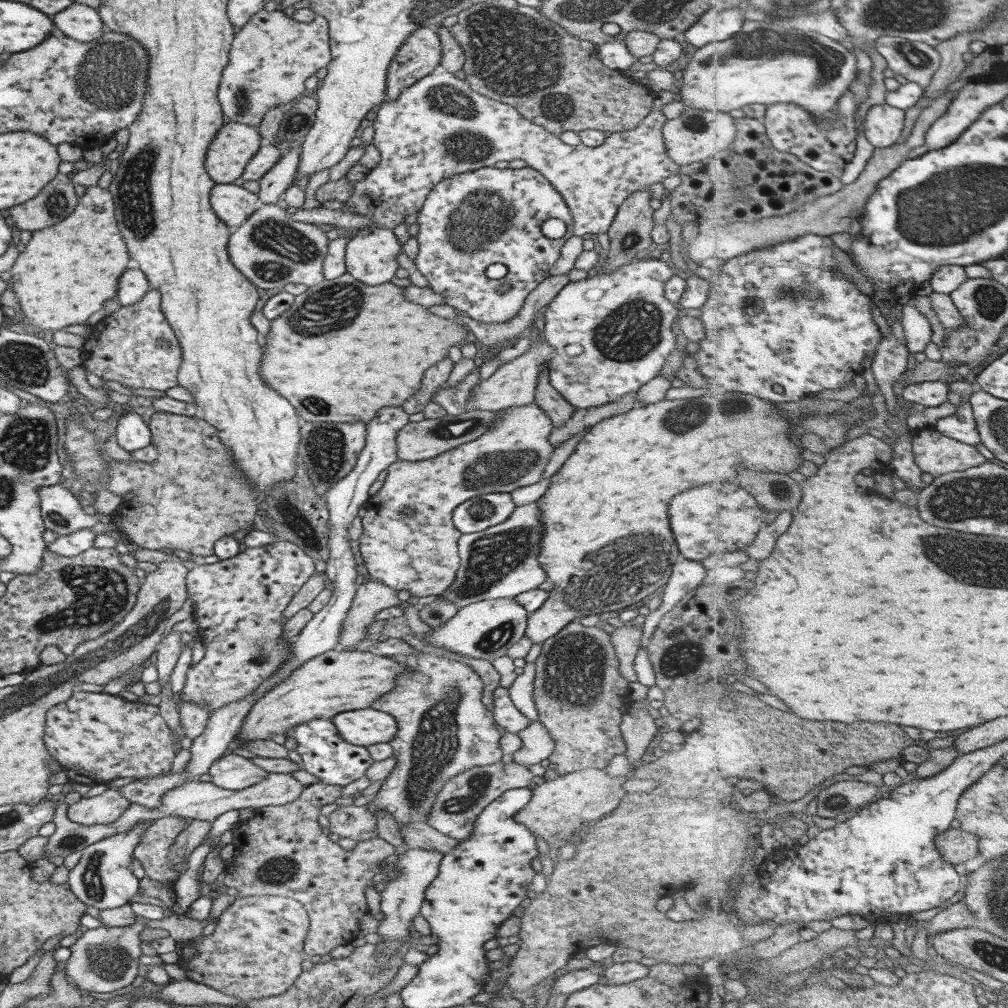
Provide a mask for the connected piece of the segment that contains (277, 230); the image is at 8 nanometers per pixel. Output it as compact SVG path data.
M260 204L248 220L232 229L227 249L232 265L254 286L272 290L290 283L320 284L325 279L322 262L329 242L320 226L292 220L291 210L283 204Z

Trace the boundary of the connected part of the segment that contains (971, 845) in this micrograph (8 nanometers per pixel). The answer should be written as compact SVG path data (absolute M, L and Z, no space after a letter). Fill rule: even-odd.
M962 827L940 834L936 839L943 857L952 864L962 864L981 854L980 837Z

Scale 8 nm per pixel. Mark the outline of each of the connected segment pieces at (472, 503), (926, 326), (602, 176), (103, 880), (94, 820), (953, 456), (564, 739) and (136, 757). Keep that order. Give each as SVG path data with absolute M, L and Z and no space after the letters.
M510 493L481 494L454 509L453 523L461 534L480 532L504 522L515 508Z
M904 305L902 312L902 326L906 340L906 346L910 350L910 366L908 371L914 369L919 361L915 360L914 354L926 352L929 344L932 343L934 328L928 316L920 312L918 306Z
M430 73L405 88L398 98L381 102L372 124L375 132L372 144L379 150L380 162L370 169L364 180L353 183L354 192L344 205L356 209L355 215L360 214L360 217L372 219L377 228L393 230L404 223L407 216L418 213L424 206L427 195L445 178L485 166L494 166L496 162L510 162L520 158L528 167L541 172L562 195L574 219L575 236L608 233L618 208L626 202L628 195L662 182L668 176L685 173L667 155L662 134L663 124L667 121L663 115L663 106L675 100L679 100L678 93L660 91L655 98L653 109L636 128L611 133L597 147L589 147L582 143L571 146L548 132L542 125L524 118L516 107L476 92L466 80L461 80L454 73Z
M138 823L136 827L128 832L121 832L114 836L109 836L96 844L85 846L78 864L69 872L68 886L85 905L94 906L100 910L108 910L124 906L130 903L130 899L138 893L138 881L135 872L128 869L132 860L132 855L136 845L143 837L143 832L152 824Z
M109 788L97 796L82 797L80 802L69 806L67 818L83 826L112 824L130 806L130 801L118 789Z
M935 427L923 428L919 436L920 444L916 444L918 464L924 472L935 477L964 472L989 461L976 445L950 438Z
M572 621L558 634L545 640L535 661L533 700L540 723L554 739L555 748L549 760L557 764L556 772L559 775L588 766L605 765L614 756L626 753L621 723L630 709L630 683L620 675L619 660L609 638L610 635L602 630L601 625L586 627Z
M74 692L68 702L52 706L46 715L44 745L48 755L59 762L70 783L98 785L116 778L162 776L172 768L177 755L175 736L160 715L159 707L140 702L128 702L120 696L98 692Z

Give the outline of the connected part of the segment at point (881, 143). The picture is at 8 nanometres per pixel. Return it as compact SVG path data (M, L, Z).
M890 103L874 105L865 118L864 130L868 140L877 148L888 148L900 142L906 128L906 110Z

